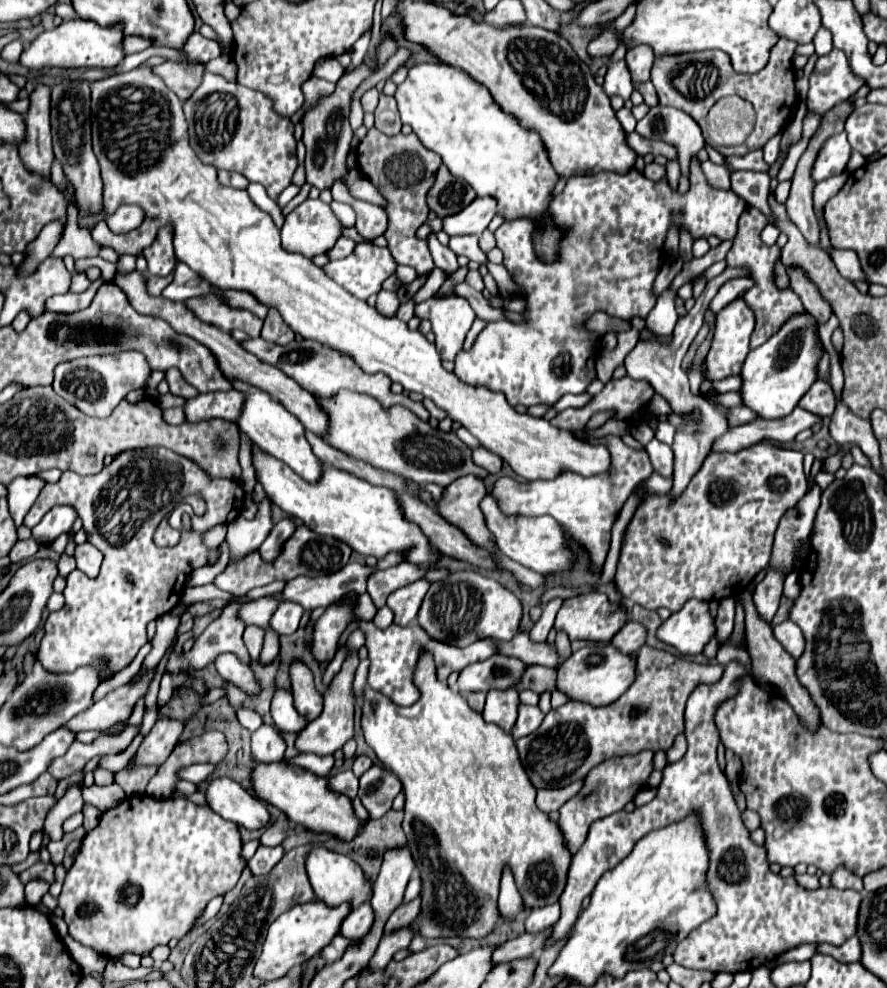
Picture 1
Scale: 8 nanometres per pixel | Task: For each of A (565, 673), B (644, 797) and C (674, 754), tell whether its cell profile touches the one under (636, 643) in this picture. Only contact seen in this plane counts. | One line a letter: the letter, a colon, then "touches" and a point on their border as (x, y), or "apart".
A: touches (618, 649)
B: apart
C: apart

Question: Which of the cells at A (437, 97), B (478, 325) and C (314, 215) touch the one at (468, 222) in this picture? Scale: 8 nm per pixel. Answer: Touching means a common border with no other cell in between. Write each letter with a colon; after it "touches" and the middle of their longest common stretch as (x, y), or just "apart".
A: touches (493, 197)
B: apart
C: apart

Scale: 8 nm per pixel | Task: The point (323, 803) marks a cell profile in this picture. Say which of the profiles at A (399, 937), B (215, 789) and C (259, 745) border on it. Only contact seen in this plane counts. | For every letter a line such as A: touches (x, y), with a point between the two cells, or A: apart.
A: apart
B: touches (260, 799)
C: touches (269, 762)

